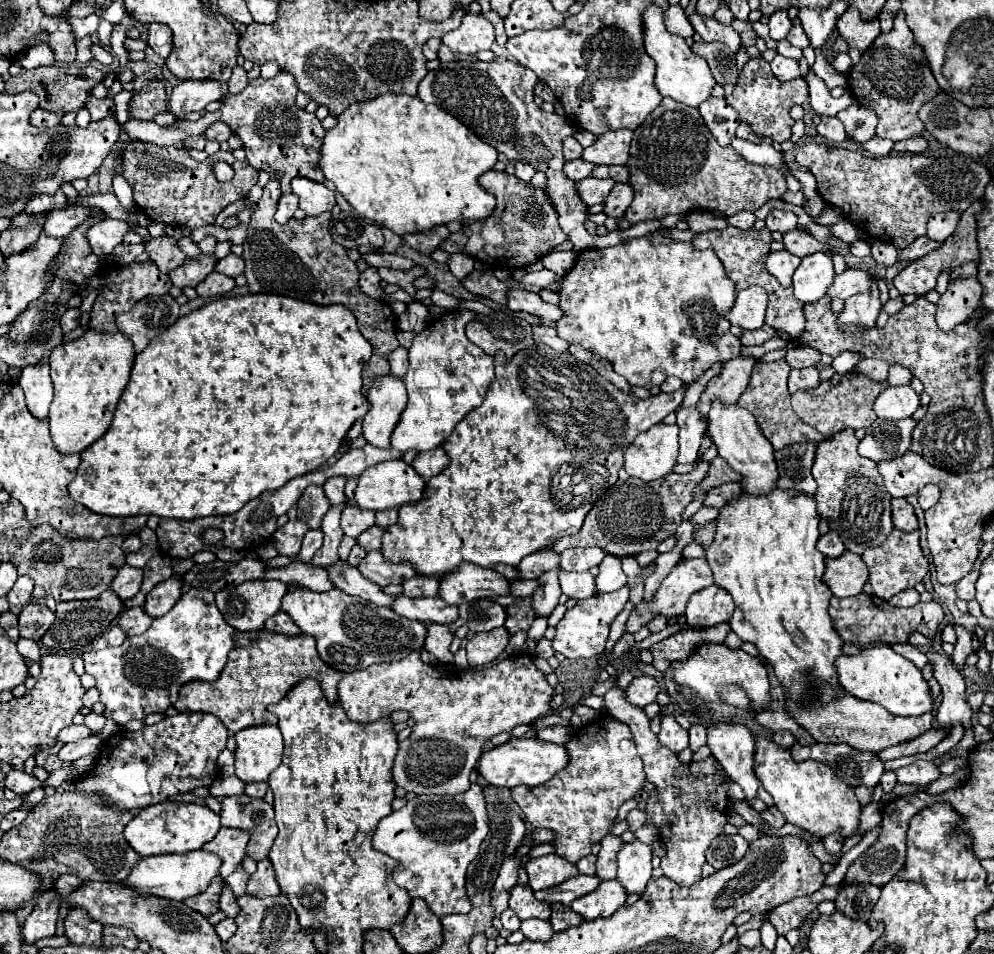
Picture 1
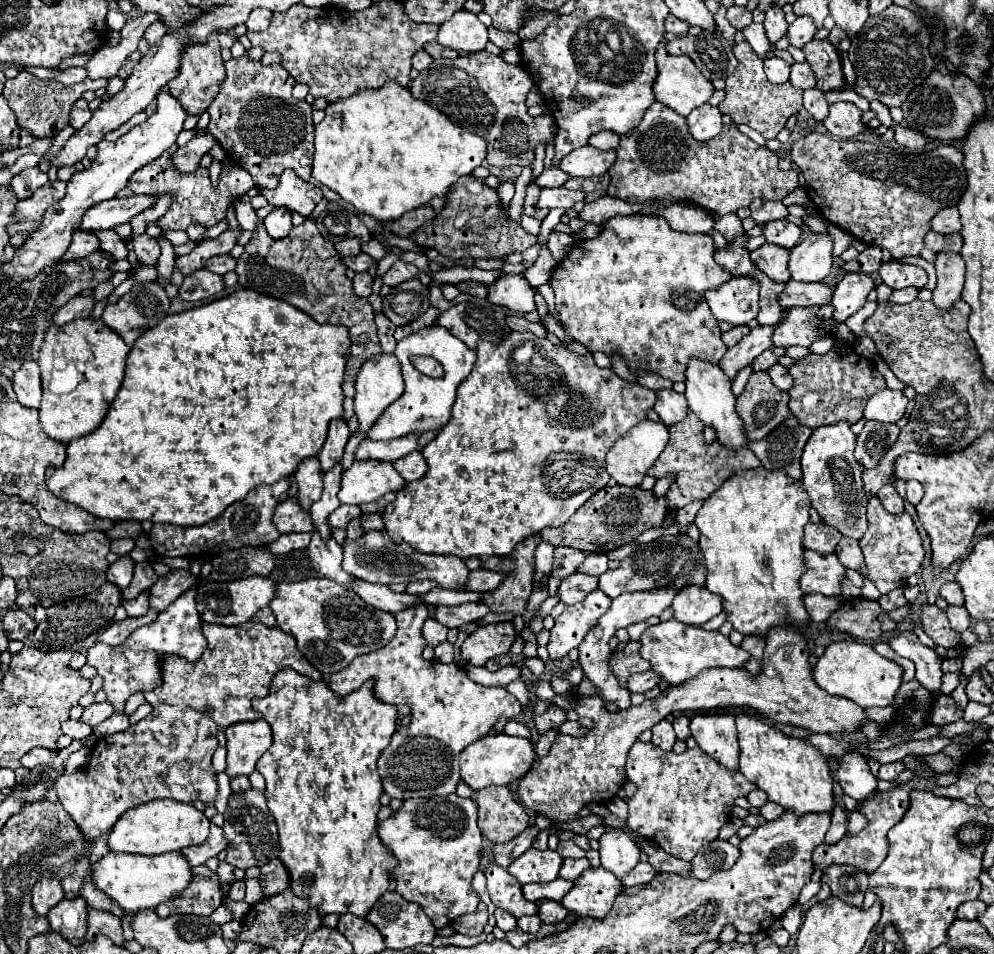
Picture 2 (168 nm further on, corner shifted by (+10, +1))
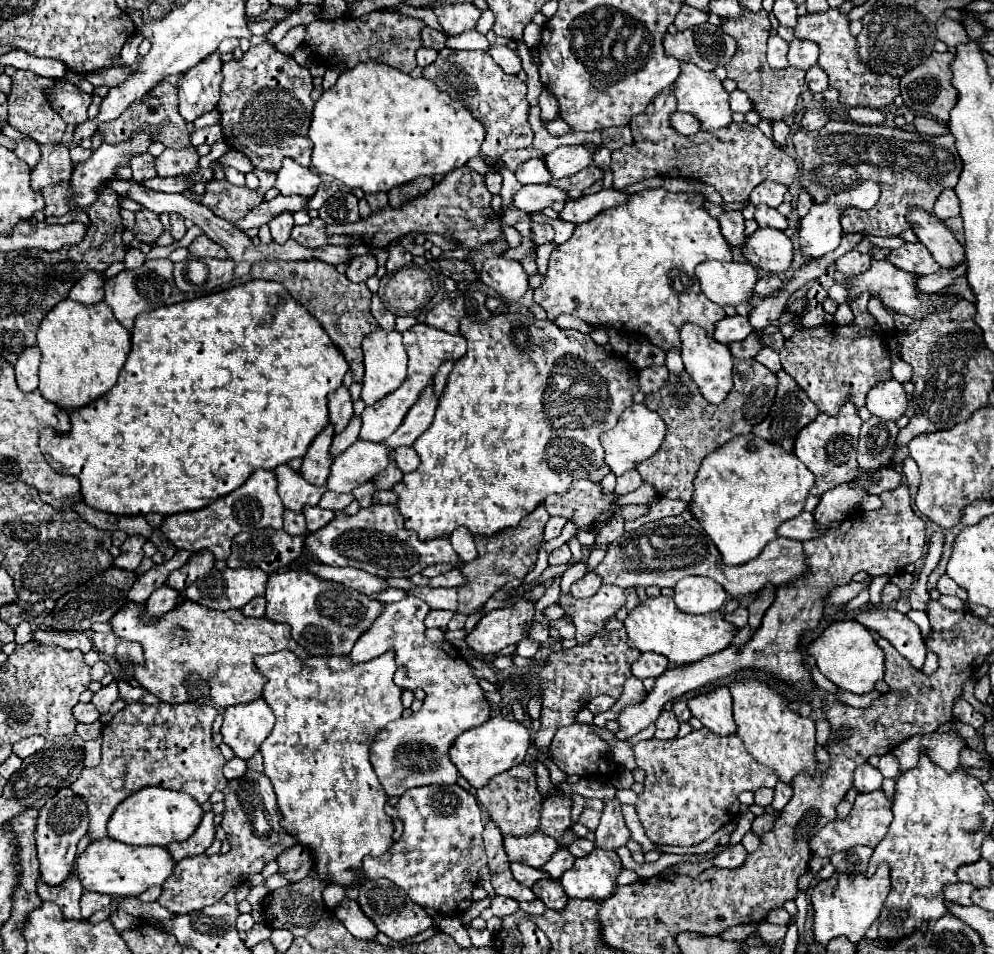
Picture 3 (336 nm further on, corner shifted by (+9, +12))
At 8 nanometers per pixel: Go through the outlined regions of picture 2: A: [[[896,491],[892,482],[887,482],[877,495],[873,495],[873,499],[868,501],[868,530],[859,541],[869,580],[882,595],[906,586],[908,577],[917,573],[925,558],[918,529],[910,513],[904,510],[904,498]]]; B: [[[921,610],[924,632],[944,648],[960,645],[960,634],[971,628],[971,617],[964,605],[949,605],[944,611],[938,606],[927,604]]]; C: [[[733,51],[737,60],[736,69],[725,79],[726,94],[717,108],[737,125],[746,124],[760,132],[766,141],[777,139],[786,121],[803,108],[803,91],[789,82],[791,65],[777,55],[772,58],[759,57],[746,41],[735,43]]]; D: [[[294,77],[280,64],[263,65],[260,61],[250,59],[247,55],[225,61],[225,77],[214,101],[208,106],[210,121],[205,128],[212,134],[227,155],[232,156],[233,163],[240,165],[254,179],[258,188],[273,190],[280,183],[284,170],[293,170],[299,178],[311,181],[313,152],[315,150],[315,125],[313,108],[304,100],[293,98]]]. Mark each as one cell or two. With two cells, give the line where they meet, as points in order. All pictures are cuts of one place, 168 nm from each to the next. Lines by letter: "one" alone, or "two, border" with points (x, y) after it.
A: two, border (877, 495), (877, 499), (887, 512), (897, 514), (905, 511)
B: two, border (945, 610), (949, 625), (959, 634)
C: two, border (763, 57), (762, 68), (772, 83), (777, 84), (788, 81)
D: one

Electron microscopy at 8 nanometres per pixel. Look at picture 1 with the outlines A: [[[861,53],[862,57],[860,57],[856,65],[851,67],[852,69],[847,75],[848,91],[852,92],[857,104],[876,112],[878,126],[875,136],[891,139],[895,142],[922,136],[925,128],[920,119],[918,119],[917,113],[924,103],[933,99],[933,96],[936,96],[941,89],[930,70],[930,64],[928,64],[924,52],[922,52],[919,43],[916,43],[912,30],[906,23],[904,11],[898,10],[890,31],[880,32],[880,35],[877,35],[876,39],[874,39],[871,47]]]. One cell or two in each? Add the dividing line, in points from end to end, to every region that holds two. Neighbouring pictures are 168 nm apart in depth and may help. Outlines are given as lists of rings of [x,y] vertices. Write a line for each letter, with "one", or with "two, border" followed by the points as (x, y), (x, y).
A: one

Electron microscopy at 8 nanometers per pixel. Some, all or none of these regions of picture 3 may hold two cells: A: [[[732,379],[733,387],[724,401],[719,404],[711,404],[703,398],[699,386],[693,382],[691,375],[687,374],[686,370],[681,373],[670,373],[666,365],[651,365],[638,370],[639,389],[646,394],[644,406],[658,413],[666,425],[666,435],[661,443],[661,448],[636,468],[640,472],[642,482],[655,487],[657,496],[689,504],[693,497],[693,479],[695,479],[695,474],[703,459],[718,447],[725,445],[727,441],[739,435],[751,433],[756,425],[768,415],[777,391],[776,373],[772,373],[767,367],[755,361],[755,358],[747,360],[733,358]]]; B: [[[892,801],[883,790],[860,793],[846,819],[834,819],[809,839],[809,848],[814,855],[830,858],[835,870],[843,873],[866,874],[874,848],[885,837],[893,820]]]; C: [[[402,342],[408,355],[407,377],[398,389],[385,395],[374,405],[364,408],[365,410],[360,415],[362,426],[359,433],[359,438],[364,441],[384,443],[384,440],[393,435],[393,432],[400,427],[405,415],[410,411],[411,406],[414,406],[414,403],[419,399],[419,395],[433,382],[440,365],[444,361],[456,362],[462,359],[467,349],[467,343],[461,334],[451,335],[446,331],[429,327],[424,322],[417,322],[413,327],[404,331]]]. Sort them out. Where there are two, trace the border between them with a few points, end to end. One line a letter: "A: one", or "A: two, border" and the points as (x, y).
A: two, border (668, 372), (666, 381), (657, 390), (645, 393)
B: two, border (873, 848), (866, 845), (856, 845), (836, 852), (830, 858)
C: one

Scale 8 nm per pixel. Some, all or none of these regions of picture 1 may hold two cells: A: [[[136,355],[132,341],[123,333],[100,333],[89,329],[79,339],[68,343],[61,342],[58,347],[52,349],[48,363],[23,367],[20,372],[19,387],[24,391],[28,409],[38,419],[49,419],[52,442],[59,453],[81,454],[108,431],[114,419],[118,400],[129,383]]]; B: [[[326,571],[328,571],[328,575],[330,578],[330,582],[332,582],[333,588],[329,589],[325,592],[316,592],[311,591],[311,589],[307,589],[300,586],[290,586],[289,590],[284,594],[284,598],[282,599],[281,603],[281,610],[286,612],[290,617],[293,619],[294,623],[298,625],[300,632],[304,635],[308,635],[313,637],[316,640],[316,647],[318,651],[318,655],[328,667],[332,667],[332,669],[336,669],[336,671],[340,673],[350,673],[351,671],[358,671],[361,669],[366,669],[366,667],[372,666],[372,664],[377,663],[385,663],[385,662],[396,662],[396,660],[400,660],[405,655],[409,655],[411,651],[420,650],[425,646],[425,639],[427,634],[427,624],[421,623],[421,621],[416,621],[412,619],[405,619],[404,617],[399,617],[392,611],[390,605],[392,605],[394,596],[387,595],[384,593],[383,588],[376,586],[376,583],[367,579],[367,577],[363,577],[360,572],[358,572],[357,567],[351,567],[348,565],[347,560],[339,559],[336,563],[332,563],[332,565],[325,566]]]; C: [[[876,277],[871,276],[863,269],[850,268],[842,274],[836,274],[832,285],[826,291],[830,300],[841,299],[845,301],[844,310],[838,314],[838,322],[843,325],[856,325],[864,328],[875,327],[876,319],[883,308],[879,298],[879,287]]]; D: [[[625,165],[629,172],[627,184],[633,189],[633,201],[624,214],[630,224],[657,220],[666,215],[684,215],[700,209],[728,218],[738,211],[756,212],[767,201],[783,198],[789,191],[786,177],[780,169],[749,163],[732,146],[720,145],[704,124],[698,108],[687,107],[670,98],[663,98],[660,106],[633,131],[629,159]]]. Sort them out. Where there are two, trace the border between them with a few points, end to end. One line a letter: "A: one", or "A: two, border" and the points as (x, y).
A: two, border (48, 362), (53, 396), (47, 418)
B: two, border (333, 588), (340, 588), (345, 593), (389, 607)
C: two, border (874, 277), (867, 290), (851, 294), (844, 300)
D: one

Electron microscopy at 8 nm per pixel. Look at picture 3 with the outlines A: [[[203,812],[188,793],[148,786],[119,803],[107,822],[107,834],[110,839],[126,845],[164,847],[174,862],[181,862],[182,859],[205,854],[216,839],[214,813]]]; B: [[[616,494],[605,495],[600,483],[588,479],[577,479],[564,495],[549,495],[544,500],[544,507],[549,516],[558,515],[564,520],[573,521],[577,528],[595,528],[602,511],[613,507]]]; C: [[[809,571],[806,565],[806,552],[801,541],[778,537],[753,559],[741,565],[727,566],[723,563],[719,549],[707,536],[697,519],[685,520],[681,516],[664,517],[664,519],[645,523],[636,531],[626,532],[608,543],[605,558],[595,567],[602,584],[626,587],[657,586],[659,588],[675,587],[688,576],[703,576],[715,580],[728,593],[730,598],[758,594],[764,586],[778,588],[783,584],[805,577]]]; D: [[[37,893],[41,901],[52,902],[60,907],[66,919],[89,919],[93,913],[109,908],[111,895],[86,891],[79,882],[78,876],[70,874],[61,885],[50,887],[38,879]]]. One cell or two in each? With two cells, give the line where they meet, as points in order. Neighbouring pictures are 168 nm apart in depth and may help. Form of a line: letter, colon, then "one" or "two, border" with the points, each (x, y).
A: two, border (204, 814), (189, 838), (185, 838), (182, 841), (173, 841), (165, 847)
B: one
C: one
D: two, border (84, 890), (79, 898), (79, 911), (82, 917)

